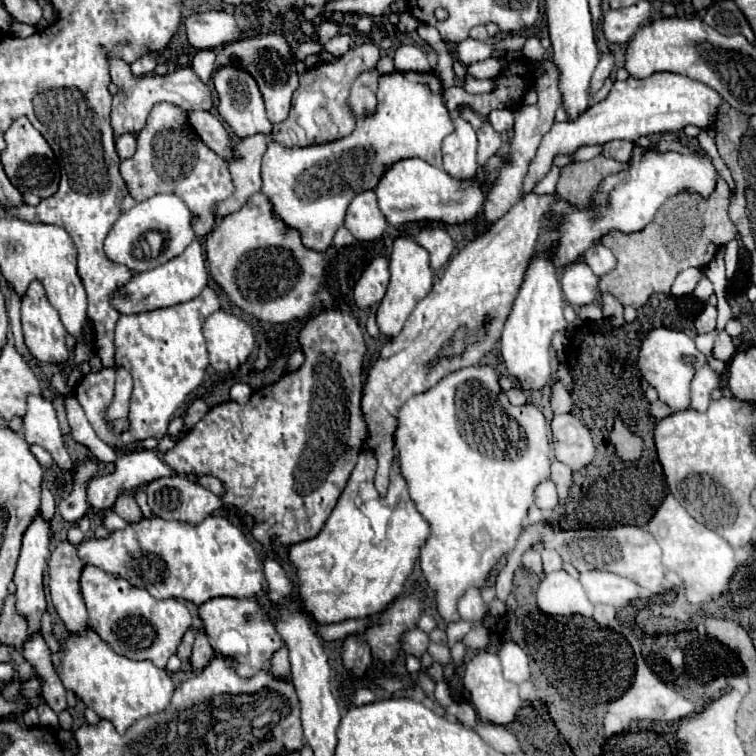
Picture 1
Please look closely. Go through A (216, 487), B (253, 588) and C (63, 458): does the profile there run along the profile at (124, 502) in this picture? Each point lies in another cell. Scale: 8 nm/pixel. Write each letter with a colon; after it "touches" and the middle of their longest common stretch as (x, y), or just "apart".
A: apart
B: touches (136, 523)
C: apart

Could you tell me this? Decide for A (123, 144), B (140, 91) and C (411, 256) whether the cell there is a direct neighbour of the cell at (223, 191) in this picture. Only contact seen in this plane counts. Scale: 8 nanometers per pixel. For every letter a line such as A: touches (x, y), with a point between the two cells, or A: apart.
A: touches (134, 150)
B: touches (155, 106)
C: apart

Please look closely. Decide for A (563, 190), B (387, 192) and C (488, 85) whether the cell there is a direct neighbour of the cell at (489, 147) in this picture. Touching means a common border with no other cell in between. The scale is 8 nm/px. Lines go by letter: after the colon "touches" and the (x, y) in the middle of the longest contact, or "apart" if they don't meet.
A: apart
B: touches (489, 159)
C: apart

